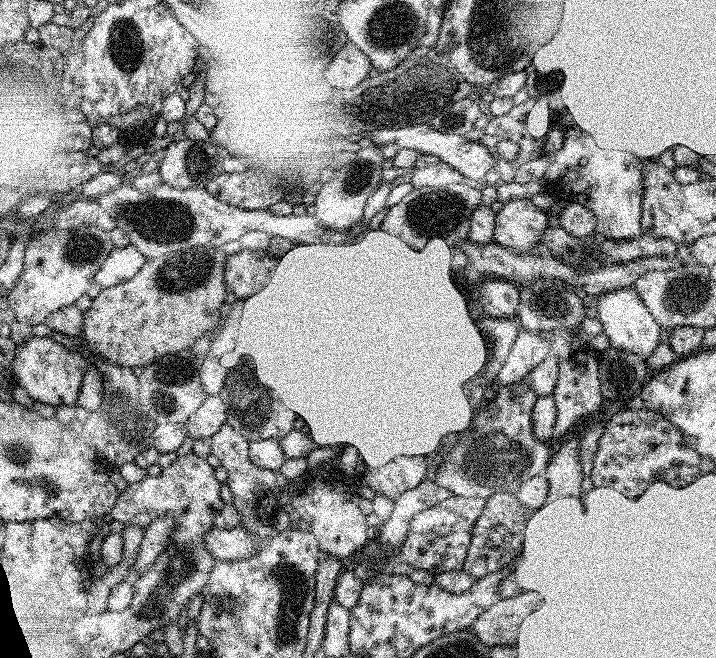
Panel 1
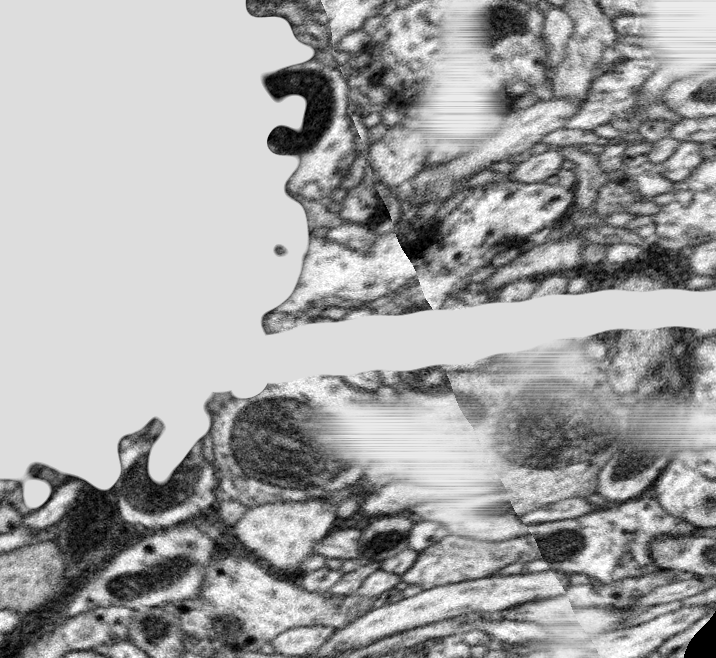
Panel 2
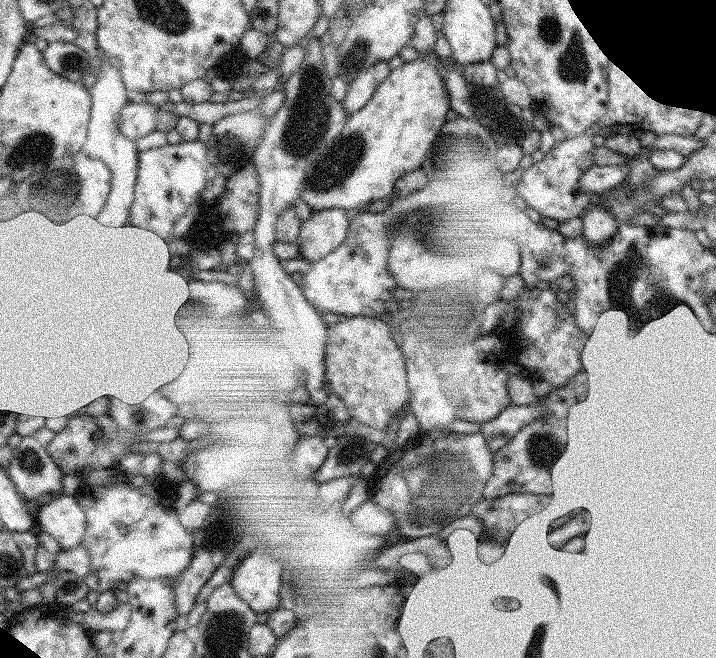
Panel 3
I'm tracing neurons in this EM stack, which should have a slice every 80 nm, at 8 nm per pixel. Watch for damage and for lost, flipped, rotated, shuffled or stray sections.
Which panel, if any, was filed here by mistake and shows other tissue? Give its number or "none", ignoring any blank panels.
2

